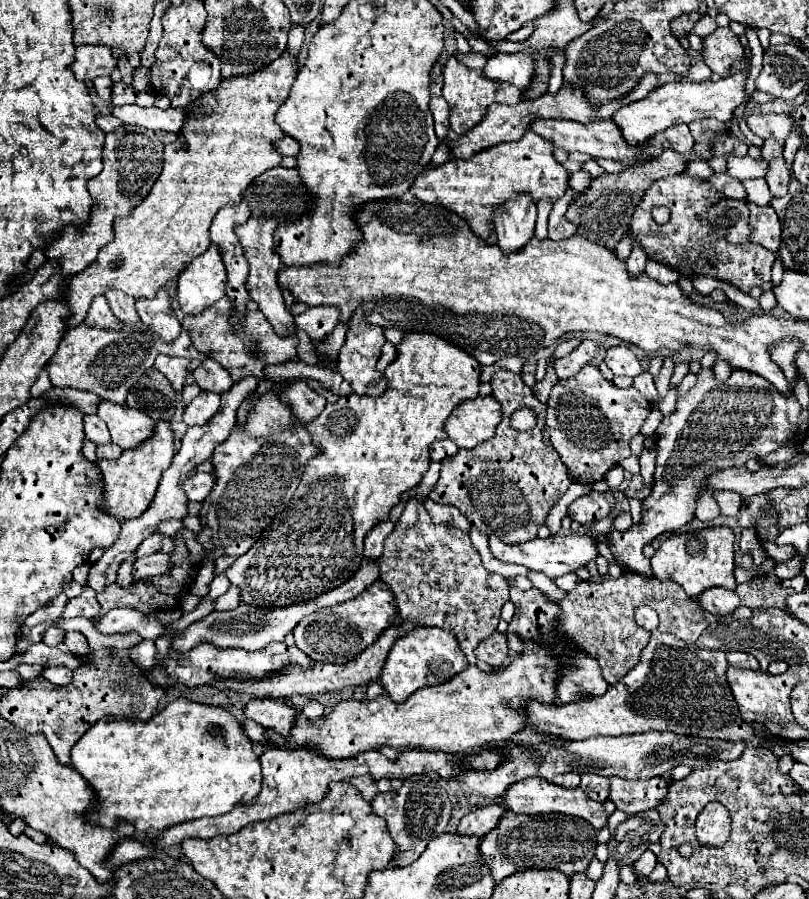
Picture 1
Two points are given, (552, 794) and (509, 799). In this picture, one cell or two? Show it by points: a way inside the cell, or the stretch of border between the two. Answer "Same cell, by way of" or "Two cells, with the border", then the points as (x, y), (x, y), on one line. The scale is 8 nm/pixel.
Same cell, by way of (512, 794)

